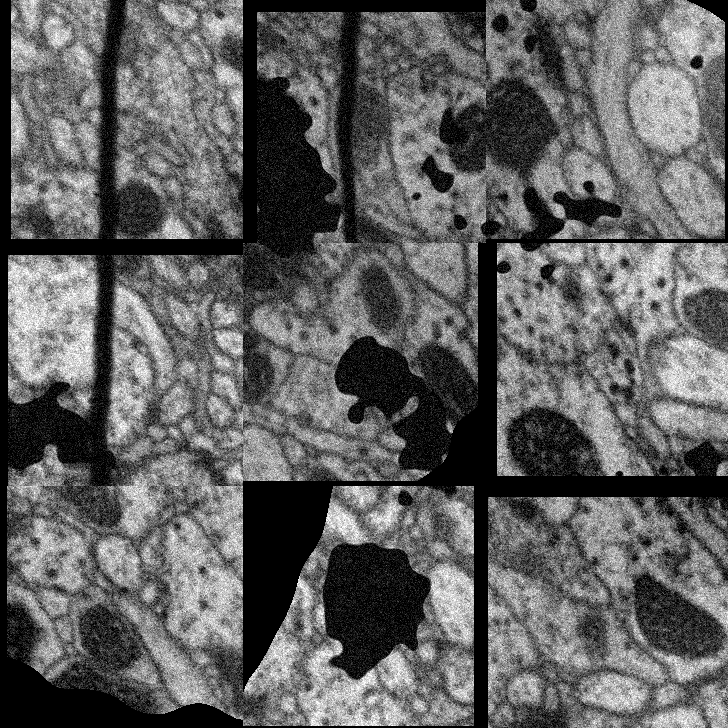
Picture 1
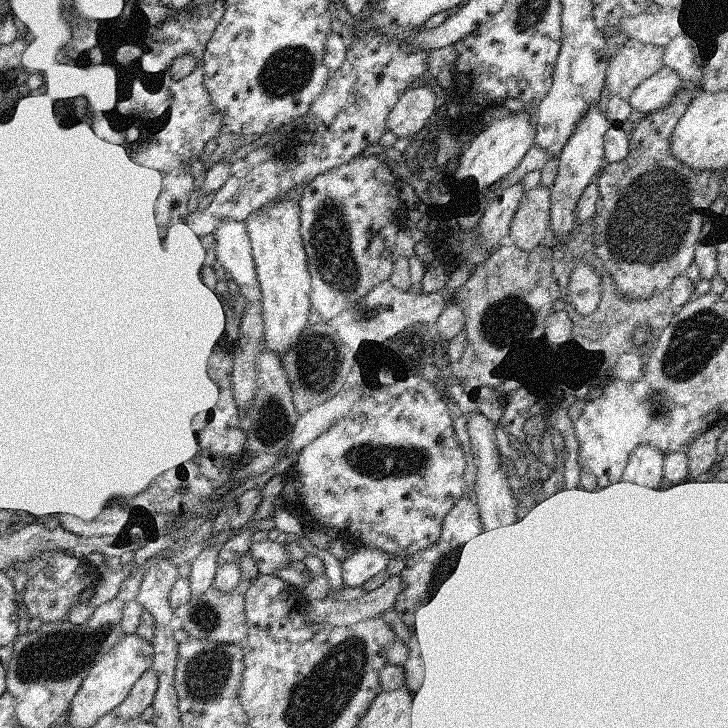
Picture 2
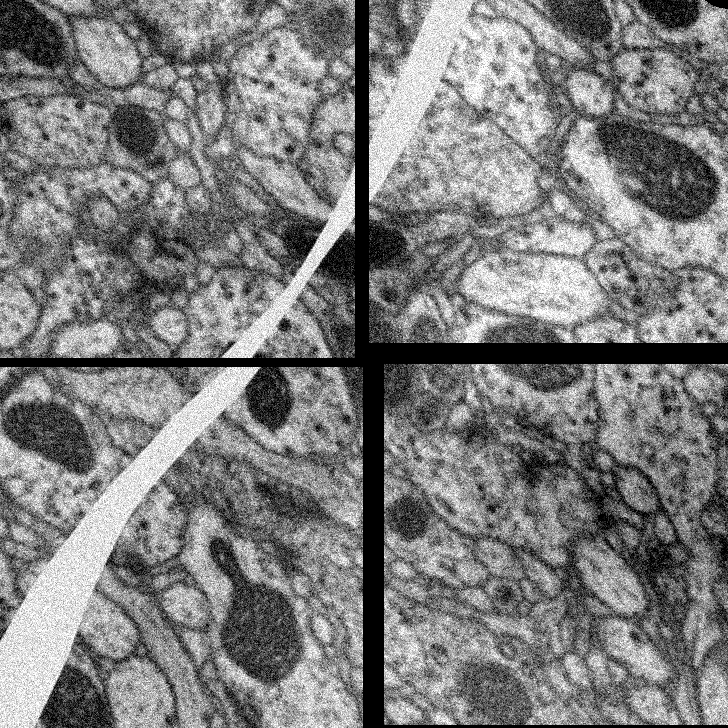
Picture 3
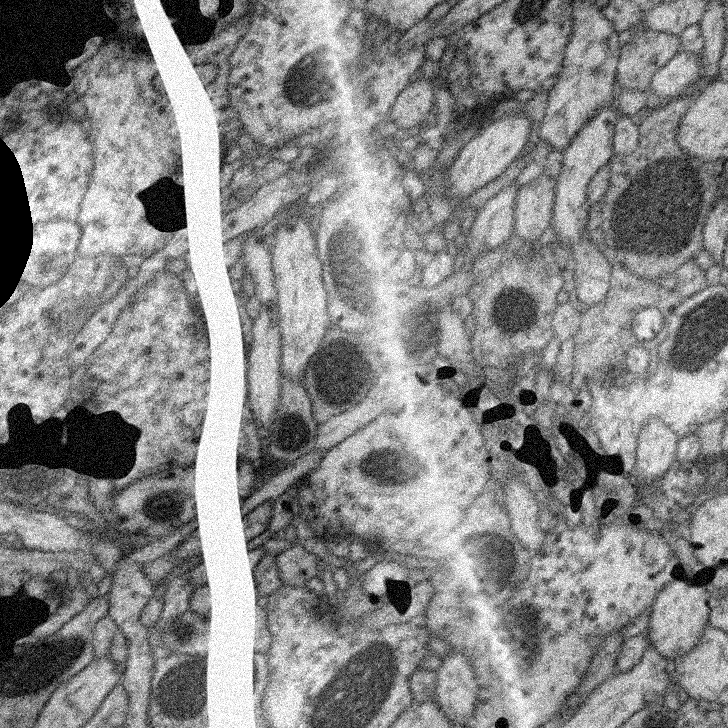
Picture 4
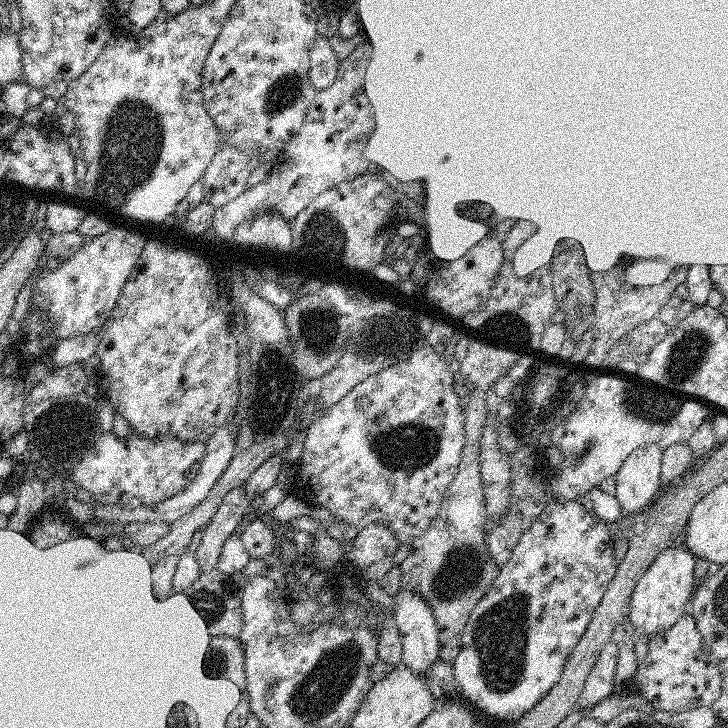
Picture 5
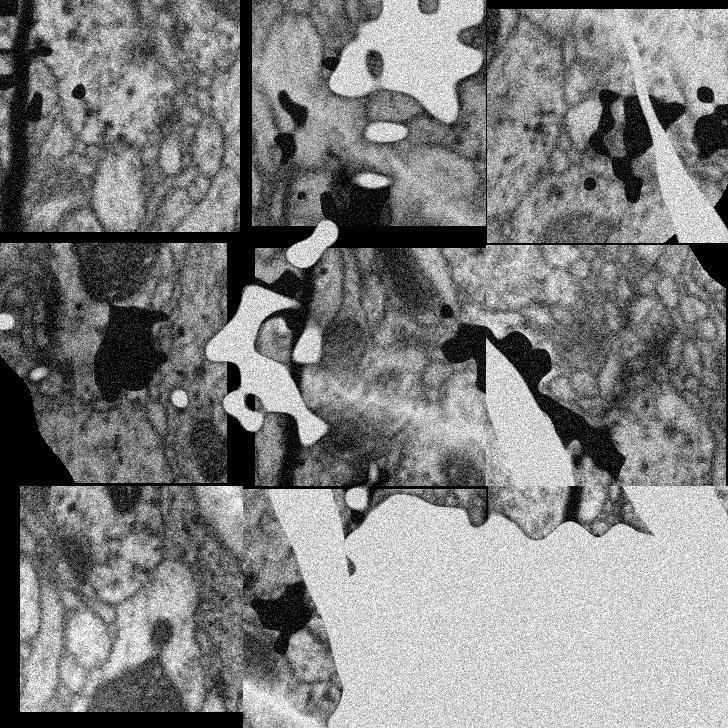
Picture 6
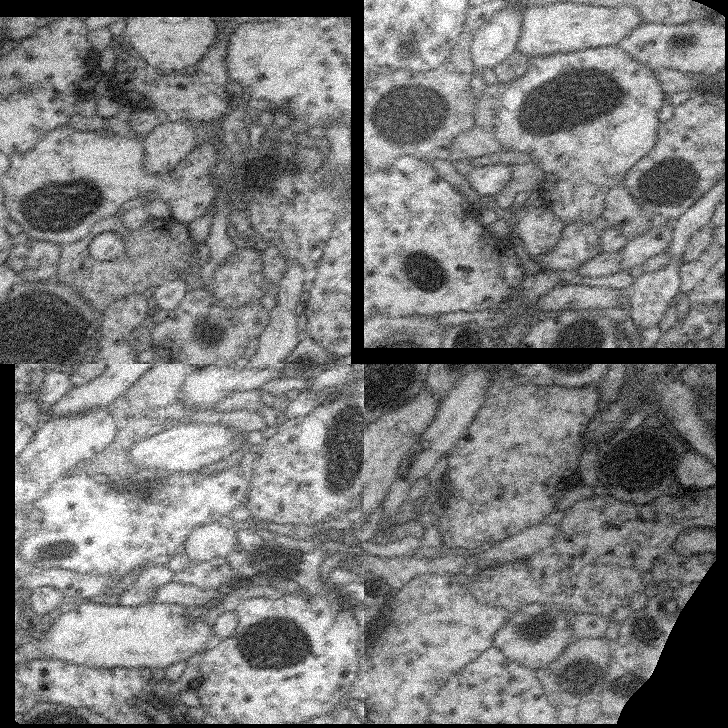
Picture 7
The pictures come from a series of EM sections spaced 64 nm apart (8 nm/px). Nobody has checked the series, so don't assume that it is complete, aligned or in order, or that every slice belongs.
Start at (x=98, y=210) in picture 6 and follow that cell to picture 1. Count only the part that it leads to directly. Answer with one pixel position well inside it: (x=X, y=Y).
(x=457, y=598)

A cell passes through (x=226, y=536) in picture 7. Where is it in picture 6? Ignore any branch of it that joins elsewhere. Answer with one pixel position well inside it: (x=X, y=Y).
(x=206, y=147)

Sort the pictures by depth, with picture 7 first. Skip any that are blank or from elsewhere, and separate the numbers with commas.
7, 4, 2, 5, 1, 3, 6

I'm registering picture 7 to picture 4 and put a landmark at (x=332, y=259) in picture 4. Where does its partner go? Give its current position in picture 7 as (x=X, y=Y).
(x=353, y=479)

